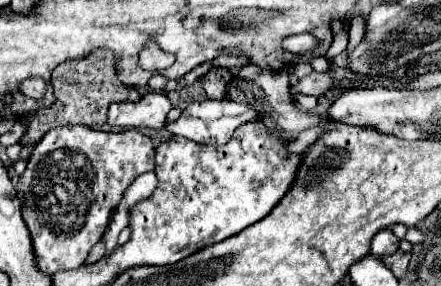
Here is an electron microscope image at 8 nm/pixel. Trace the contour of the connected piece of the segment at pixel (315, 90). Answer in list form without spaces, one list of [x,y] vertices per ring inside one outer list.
[[[311,72],[309,76],[301,78],[295,86],[291,86],[291,94],[311,94],[311,96],[321,96],[331,88],[333,80],[329,74],[319,74]]]

